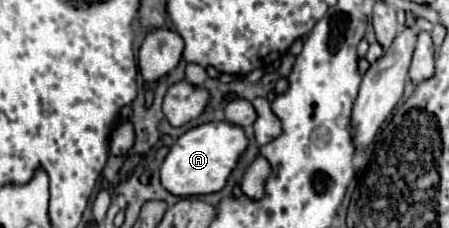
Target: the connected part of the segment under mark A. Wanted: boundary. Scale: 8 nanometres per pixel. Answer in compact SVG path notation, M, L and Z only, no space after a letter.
M223 120L223 122L207 122L201 126L195 126L191 130L187 130L169 150L165 162L161 164L161 184L175 196L203 196L203 194L213 194L225 188L229 174L233 172L233 168L237 166L241 154L247 150L249 146L249 138L245 134L245 130L241 126L233 126L231 122Z

